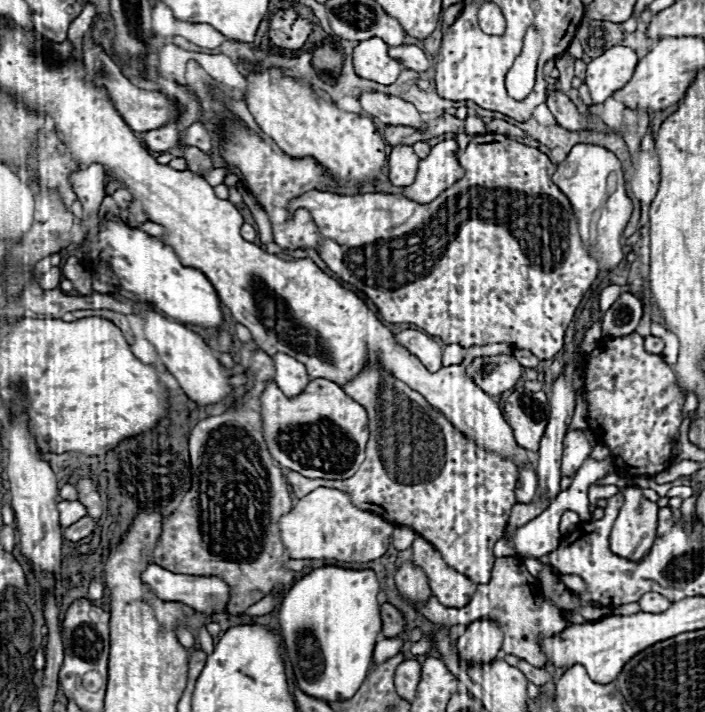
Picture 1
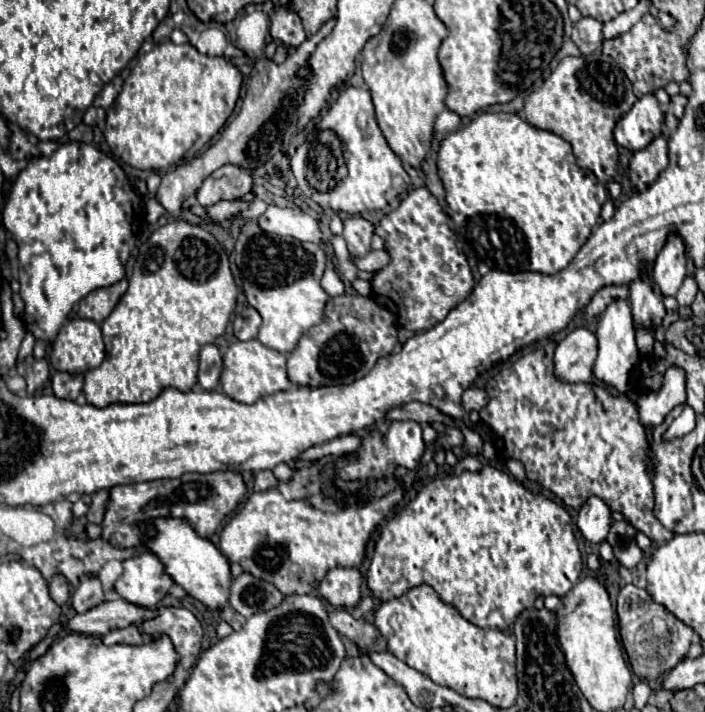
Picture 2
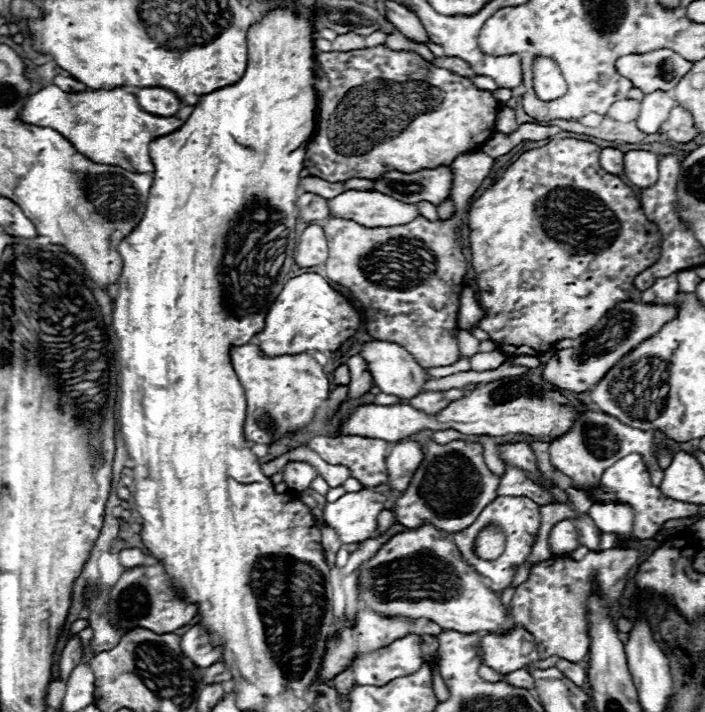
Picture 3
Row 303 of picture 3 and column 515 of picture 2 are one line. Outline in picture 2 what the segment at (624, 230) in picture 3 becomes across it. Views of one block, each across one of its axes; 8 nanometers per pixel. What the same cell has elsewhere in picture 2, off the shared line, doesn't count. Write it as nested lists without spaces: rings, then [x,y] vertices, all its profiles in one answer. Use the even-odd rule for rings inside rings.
[[[484,466],[480,472],[462,472],[460,476],[446,476],[446,478],[434,478],[426,484],[420,486],[418,494],[414,500],[410,500],[402,512],[398,516],[392,516],[382,534],[380,534],[380,540],[376,542],[374,546],[374,556],[372,556],[372,562],[370,562],[370,568],[366,572],[366,586],[370,588],[370,592],[374,594],[374,598],[378,600],[392,600],[400,594],[404,594],[406,590],[414,588],[414,586],[420,586],[420,584],[428,584],[432,586],[440,600],[454,606],[468,622],[480,626],[480,628],[498,628],[502,632],[512,632],[512,624],[514,620],[522,614],[522,610],[528,610],[534,606],[536,598],[542,596],[558,596],[562,598],[580,578],[580,572],[582,572],[582,554],[578,550],[578,542],[576,542],[576,536],[574,536],[574,528],[572,528],[572,518],[570,514],[566,512],[566,508],[542,494],[536,494],[528,488],[524,488],[516,478],[512,478],[510,474],[506,474],[504,470],[498,470],[498,468],[492,468],[492,466]]]

